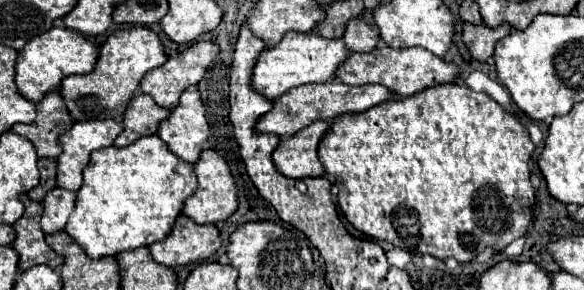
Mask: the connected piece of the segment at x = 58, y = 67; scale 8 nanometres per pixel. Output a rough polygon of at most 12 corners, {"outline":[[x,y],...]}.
{"outline":[[54,26],[16,60],[24,98],[40,102],[62,78],[92,72],[98,48]]}

